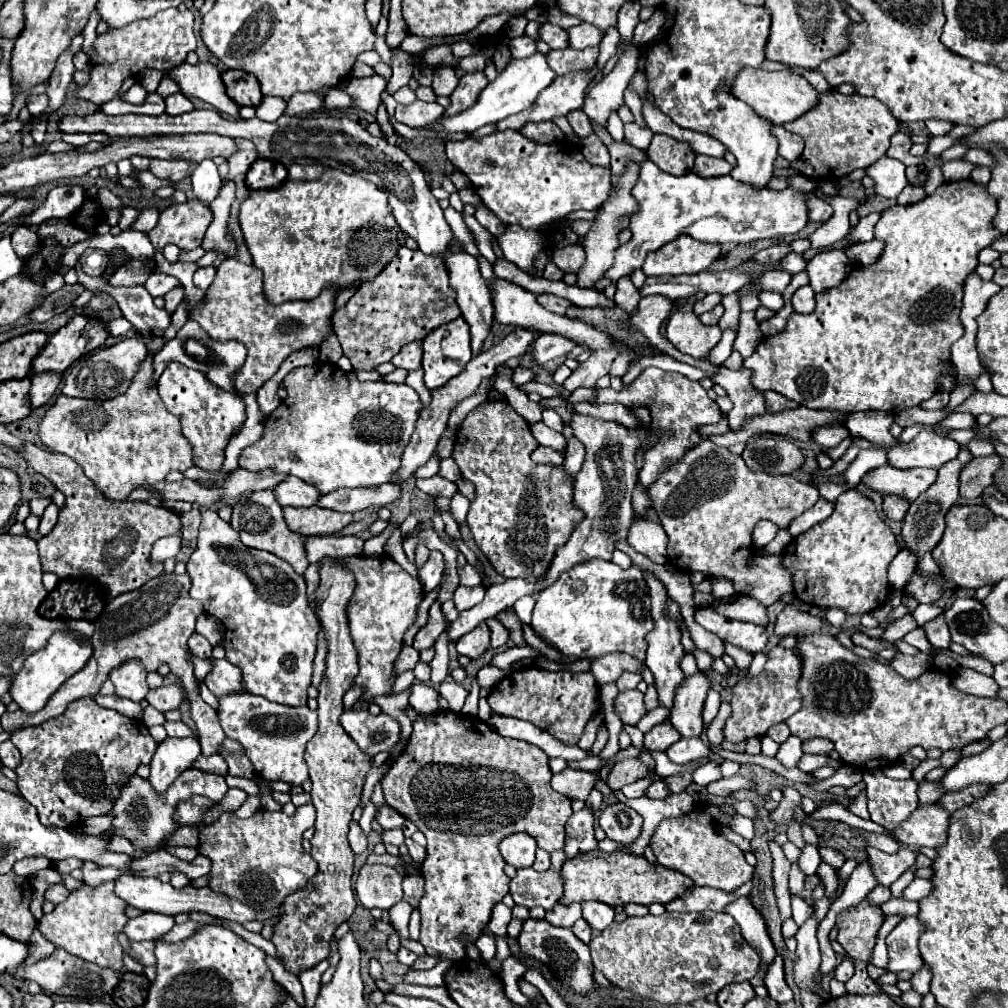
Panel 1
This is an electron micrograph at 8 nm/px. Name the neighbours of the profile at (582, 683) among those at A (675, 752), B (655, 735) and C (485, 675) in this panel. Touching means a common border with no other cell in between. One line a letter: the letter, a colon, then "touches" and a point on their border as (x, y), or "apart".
A: apart
B: apart
C: touches (498, 682)

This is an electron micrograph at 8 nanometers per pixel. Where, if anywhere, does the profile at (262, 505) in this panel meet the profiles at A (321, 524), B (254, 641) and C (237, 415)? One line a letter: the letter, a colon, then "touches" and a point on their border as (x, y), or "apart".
A: touches (289, 527)
B: touches (264, 551)
C: apart

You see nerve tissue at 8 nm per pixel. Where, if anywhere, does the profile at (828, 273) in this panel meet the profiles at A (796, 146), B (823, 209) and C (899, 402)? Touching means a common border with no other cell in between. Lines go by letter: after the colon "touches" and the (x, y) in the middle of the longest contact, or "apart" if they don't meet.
A: apart
B: apart
C: touches (836, 284)

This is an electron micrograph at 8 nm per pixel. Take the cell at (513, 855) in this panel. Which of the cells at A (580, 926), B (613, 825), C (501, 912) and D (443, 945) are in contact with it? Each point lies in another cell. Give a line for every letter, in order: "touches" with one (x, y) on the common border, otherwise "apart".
A: apart
B: apart
C: apart
D: touches (514, 834)

